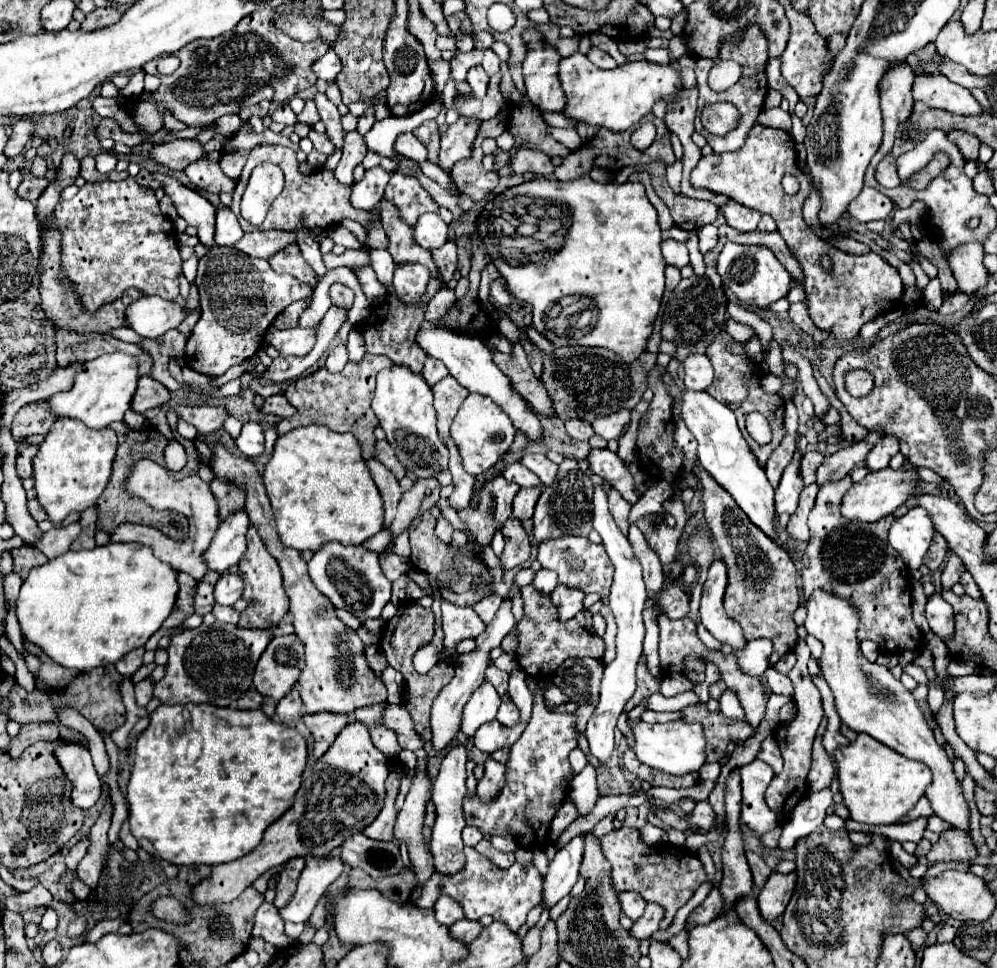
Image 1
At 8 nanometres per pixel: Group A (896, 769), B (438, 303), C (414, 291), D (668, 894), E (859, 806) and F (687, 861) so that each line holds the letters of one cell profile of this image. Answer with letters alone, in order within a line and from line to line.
A E
B
C
D F

